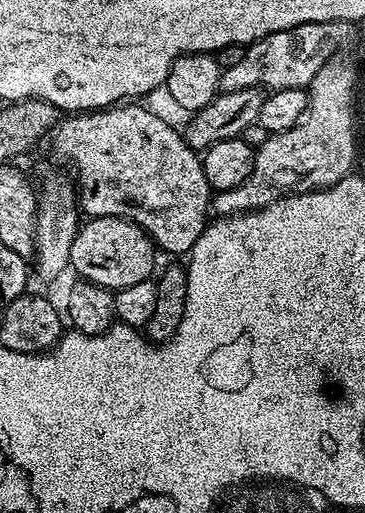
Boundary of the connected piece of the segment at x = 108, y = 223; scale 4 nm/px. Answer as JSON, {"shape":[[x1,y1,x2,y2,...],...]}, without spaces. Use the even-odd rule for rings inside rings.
{"shape":[[96,216,79,227,70,251,70,268,78,271,83,281,117,290,144,282,155,275,154,252,154,241,140,226,124,218]]}

